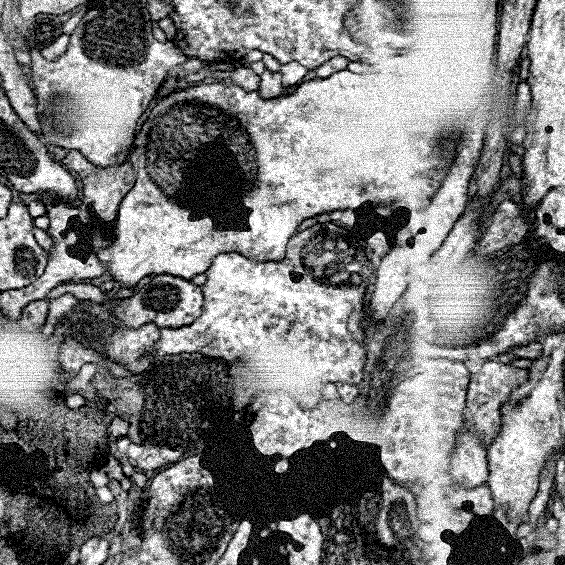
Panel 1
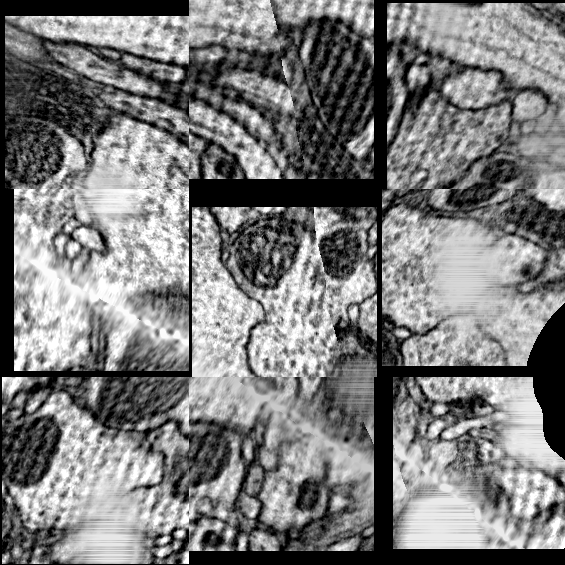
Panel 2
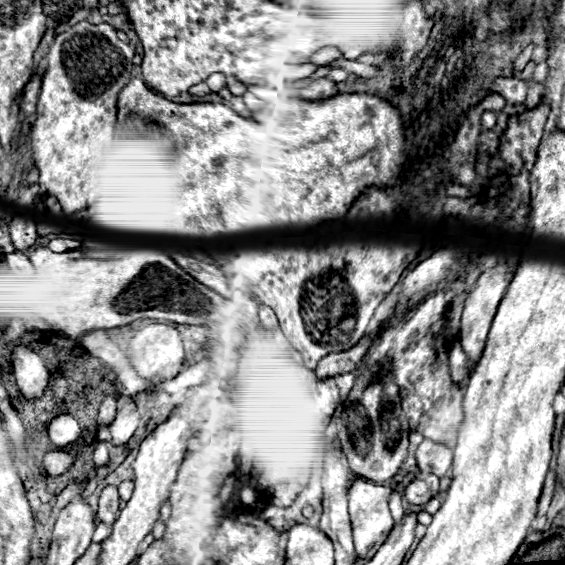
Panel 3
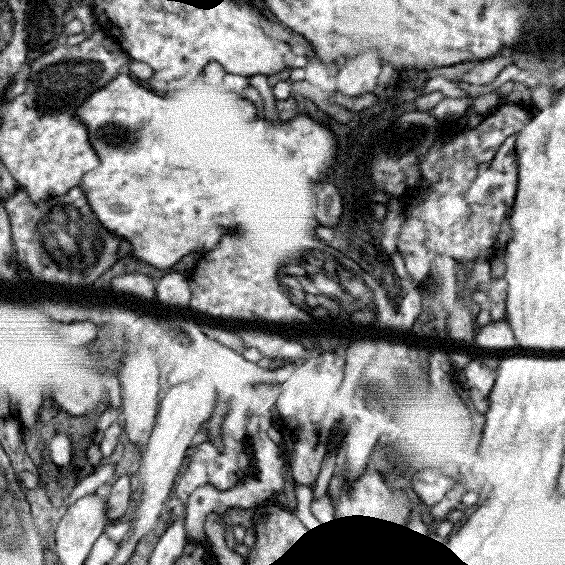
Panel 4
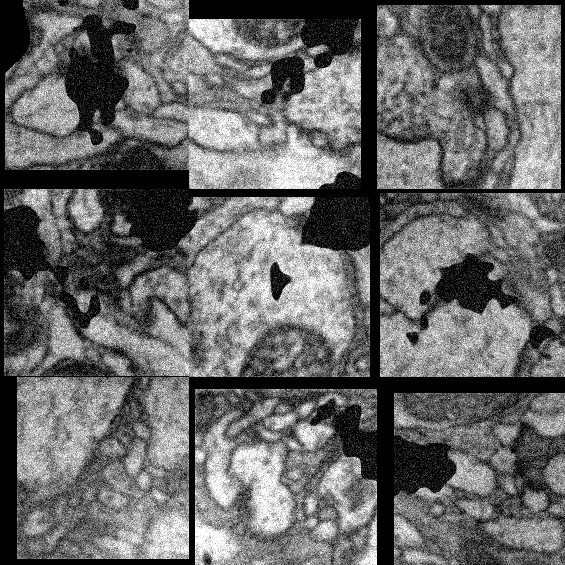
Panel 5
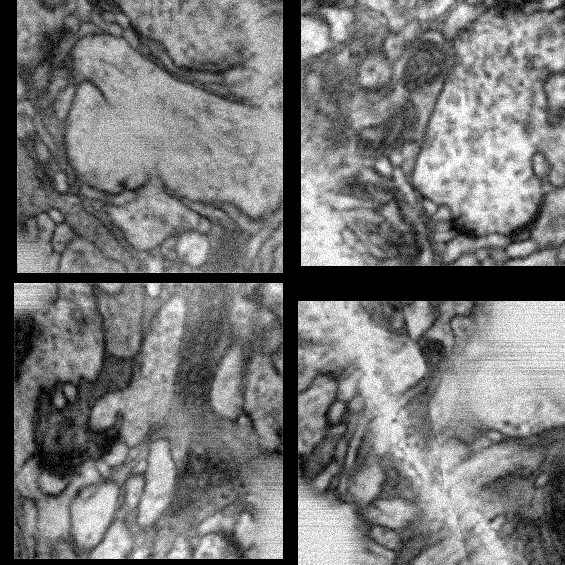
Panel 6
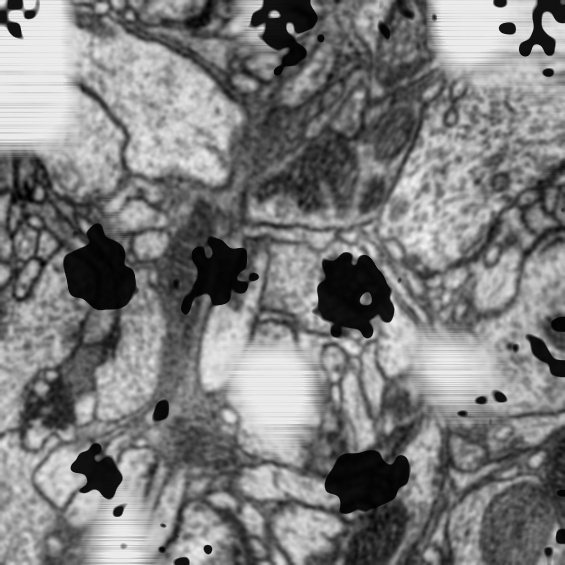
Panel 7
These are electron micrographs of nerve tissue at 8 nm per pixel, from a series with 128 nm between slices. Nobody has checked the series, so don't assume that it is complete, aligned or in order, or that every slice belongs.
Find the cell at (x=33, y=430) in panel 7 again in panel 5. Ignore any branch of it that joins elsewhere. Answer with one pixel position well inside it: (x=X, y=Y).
(x=507, y=434)

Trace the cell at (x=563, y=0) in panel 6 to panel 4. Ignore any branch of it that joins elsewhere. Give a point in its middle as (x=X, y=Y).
(x=487, y=104)

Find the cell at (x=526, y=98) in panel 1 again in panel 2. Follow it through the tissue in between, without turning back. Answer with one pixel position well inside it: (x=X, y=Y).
(x=173, y=73)

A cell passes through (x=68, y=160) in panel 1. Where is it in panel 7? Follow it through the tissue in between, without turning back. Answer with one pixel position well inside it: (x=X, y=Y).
(x=135, y=216)

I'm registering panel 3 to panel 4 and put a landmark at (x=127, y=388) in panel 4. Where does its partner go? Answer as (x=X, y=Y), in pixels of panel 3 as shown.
(x=142, y=376)

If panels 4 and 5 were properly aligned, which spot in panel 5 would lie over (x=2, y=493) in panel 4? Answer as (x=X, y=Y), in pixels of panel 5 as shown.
(x=483, y=398)

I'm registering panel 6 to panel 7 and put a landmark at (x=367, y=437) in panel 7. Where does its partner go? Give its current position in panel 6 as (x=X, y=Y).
(x=372, y=466)

